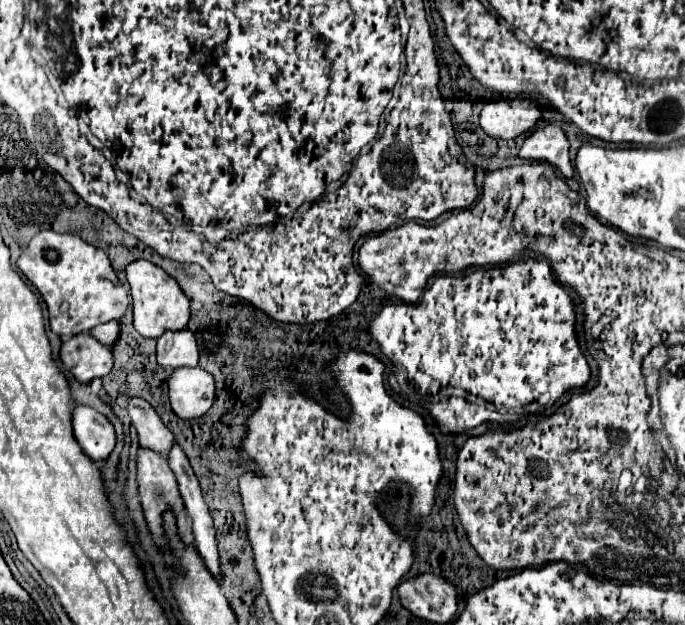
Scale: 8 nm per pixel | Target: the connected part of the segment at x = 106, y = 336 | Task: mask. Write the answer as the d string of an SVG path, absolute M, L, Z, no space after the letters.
M117 320L105 322L105 324L101 324L101 326L91 328L89 334L91 334L93 338L97 338L101 344L111 346L111 344L117 340L117 336L119 336L119 324L117 324Z

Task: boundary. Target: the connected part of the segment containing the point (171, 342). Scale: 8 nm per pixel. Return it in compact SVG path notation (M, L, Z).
M183 328L181 332L163 332L157 340L157 362L165 370L175 370L181 366L197 366L199 352L193 332Z

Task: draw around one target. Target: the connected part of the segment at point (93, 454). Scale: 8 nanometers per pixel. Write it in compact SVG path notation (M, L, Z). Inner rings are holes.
M83 404L73 408L73 434L81 450L97 462L103 462L115 446L115 430L111 422L97 410Z

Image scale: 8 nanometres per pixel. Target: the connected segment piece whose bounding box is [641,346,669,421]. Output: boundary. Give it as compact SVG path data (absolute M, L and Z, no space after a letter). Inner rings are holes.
M655 346L642 361L641 368L643 370L646 389L652 401L651 410L648 415L649 421L661 421L661 418L659 418L659 393L657 388L659 380L661 379L661 370L663 370L663 366L666 366L667 362L669 362L669 357L665 349L664 347L664 349L660 351L664 357L657 357L658 349L657 346Z

